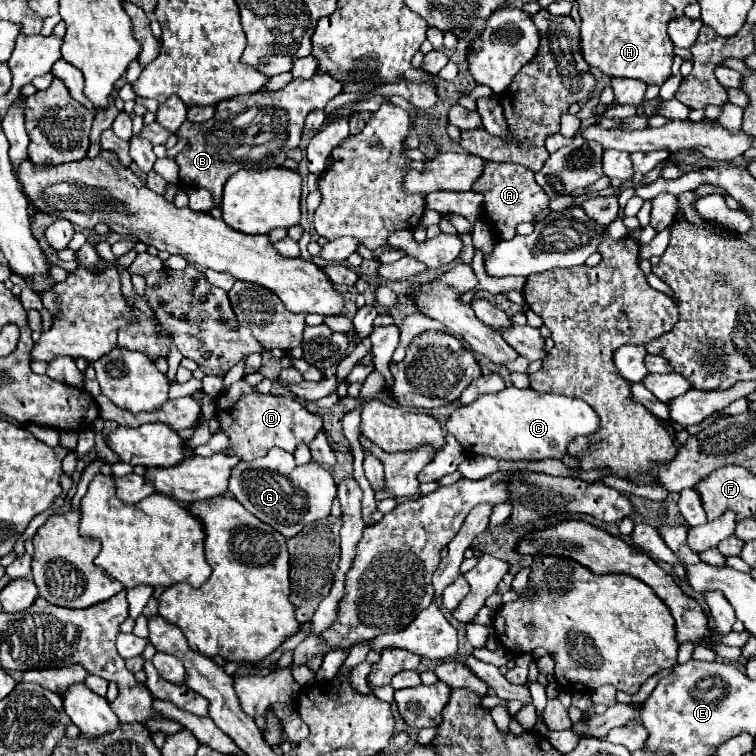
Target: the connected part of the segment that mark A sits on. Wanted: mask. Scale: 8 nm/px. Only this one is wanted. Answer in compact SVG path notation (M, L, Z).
M487 162L483 176L473 184L473 192L483 194L481 216L495 232L497 240L511 240L517 234L515 228L519 224L535 222L541 212L549 210L549 198L545 196L541 186L537 186L535 174L525 166L513 162Z

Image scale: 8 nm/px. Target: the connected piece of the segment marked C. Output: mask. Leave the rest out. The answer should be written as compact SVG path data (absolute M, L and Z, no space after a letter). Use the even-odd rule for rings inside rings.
M509 386L497 394L479 396L475 402L457 408L447 422L447 432L451 432L457 438L457 442L465 448L465 452L485 454L495 460L513 460L513 462L547 460L547 458L561 460L575 438L591 436L593 432L597 432L597 428L599 428L599 416L587 402L557 394L539 394L531 388L519 390L515 386Z

